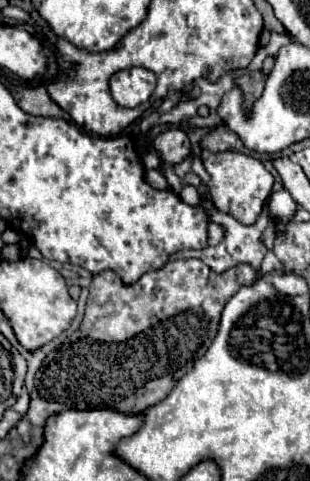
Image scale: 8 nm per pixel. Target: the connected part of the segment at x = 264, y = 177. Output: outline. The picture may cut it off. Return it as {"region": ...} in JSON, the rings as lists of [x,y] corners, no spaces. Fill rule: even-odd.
{"region":[[[203,150],[201,158],[203,158],[207,172],[211,174],[209,192],[211,192],[211,198],[215,202],[217,210],[231,212],[243,224],[253,224],[257,220],[257,216],[261,214],[261,208],[275,184],[273,174],[257,158],[251,158],[241,152],[233,152],[233,150],[227,150],[227,152]]]}

